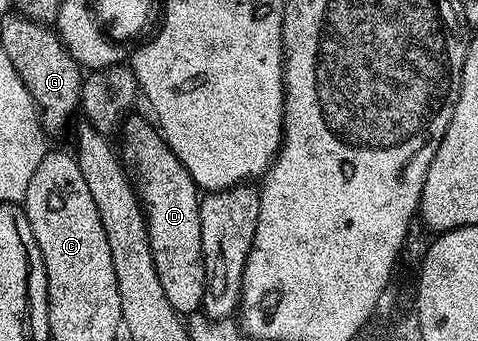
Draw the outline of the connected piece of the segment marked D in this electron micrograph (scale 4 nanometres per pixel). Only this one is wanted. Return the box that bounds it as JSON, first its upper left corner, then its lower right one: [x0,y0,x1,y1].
[121,117,207,316]

